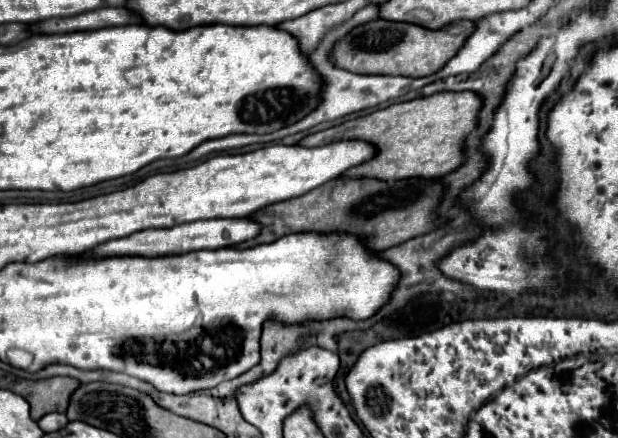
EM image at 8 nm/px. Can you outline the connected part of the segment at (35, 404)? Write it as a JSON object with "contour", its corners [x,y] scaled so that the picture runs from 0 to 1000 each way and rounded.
{"contour":[[[81,861],[65,870],[32,870],[32,884],[26,893],[45,911],[52,957],[61,961],[74,943],[107,938],[113,897],[126,879],[129,874],[117,861]]]}

